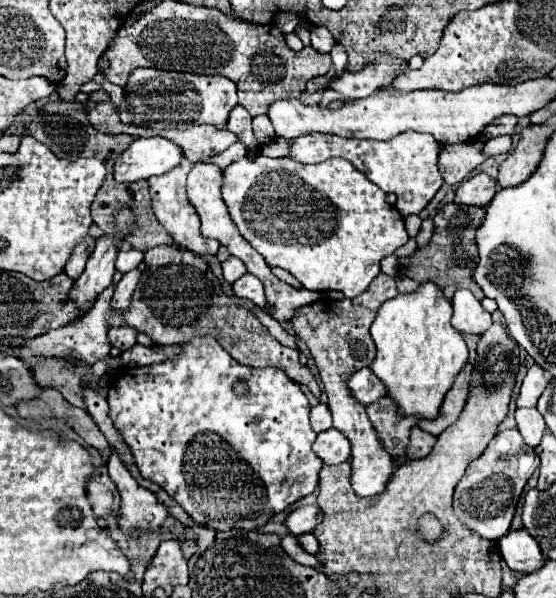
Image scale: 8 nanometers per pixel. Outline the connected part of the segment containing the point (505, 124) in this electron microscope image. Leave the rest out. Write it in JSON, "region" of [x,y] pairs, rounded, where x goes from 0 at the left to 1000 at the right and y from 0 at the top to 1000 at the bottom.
{"region":[[[905,192],[905,196],[890,199],[879,212],[872,212],[869,232],[883,232],[883,229],[894,229],[894,226],[923,226],[930,219],[930,206],[933,206],[930,196]]]}

